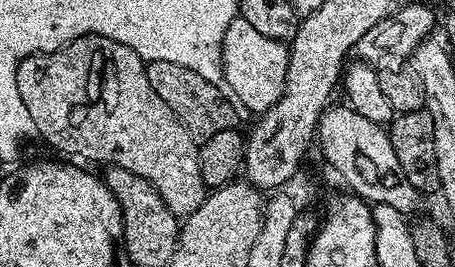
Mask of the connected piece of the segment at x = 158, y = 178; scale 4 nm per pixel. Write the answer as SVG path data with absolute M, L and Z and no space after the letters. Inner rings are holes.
M90 33L58 49L54 53L40 53L26 57L18 64L18 94L32 115L34 132L43 137L54 149L62 153L71 153L71 158L86 161L103 161L103 166L124 167L140 179L148 179L152 187L164 199L166 206L175 215L188 215L204 203L208 195L208 186L202 178L201 163L198 158L199 142L180 123L180 119L156 95L152 83L148 83L146 62L132 47L116 43L116 39L101 37Z

